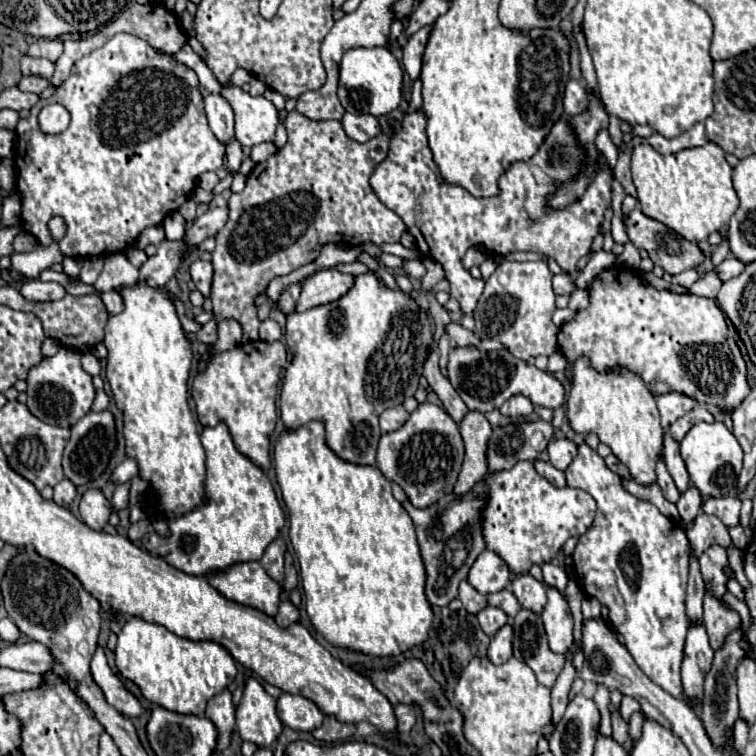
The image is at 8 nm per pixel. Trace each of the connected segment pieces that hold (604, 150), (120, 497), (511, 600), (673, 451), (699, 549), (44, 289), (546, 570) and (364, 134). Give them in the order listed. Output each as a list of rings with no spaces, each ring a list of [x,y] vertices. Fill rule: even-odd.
[[[608,130],[598,132],[598,136],[596,136],[596,148],[606,158],[606,162],[610,164],[610,168],[613,169],[616,165],[616,160],[618,160],[618,148],[612,144],[612,140],[608,136]]]
[[[130,482],[120,484],[120,486],[116,488],[114,498],[112,498],[112,508],[114,508],[114,510],[120,510],[120,508],[124,508],[124,506],[128,504],[128,490],[130,490]]]
[[[508,588],[490,594],[490,596],[488,596],[488,604],[490,604],[490,606],[498,606],[498,608],[502,608],[510,618],[520,610],[520,604],[518,604],[516,596],[514,596]]]
[[[666,430],[664,432],[664,450],[662,450],[662,456],[664,456],[664,462],[678,486],[680,492],[684,492],[688,486],[690,486],[690,478],[688,478],[688,470],[686,470],[686,464],[680,456],[680,444],[670,436],[670,432]]]
[[[700,513],[692,524],[686,524],[685,533],[696,558],[700,558],[700,554],[714,544],[725,548],[733,544],[727,527],[714,515]]]
[[[28,280],[22,286],[22,296],[34,302],[44,302],[44,300],[60,300],[66,290],[58,282],[38,282],[38,280]]]
[[[544,564],[542,566],[542,574],[544,574],[544,584],[546,586],[552,586],[552,588],[558,588],[560,592],[566,588],[566,582],[568,582],[568,578],[566,578],[566,572],[564,572],[564,568],[560,568],[560,566],[556,566],[556,564]]]
[[[344,114],[342,126],[344,132],[356,142],[368,142],[382,130],[378,120],[370,114]]]

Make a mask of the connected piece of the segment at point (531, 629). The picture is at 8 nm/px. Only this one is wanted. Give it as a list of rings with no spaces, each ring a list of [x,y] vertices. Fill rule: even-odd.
[[[522,608],[510,624],[514,628],[514,658],[528,664],[540,684],[552,688],[564,666],[564,656],[548,648],[540,614]]]

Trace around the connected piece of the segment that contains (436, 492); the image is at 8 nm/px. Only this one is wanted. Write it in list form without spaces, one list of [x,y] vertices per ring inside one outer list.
[[[424,402],[410,414],[408,422],[400,430],[388,432],[380,438],[376,466],[388,480],[396,482],[408,494],[416,508],[426,508],[454,488],[462,458],[464,442],[458,424],[446,416],[444,408]]]

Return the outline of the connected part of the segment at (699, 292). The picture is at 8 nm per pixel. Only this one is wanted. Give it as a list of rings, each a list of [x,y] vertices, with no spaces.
[[[710,272],[710,274],[706,274],[702,280],[694,282],[694,284],[690,286],[690,292],[696,294],[696,296],[714,298],[714,296],[718,294],[720,286],[722,286],[722,280],[718,278],[718,274],[716,274],[716,272]]]

